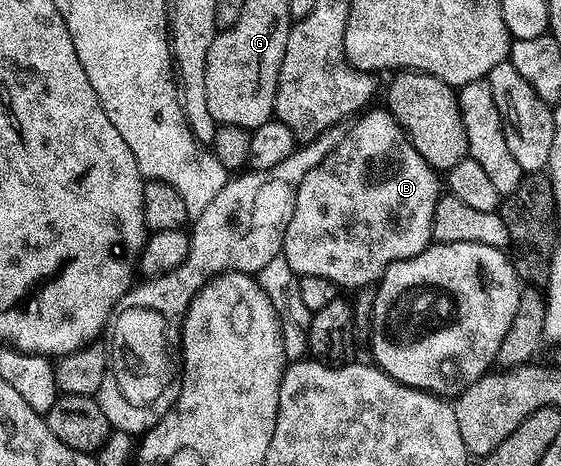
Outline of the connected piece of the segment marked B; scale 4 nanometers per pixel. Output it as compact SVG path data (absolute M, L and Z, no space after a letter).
M381 110L382 112L370 111L363 111L353 121L355 124L346 128L346 136L340 142L340 146L336 146L336 150L332 150L332 154L328 154L324 158L324 162L320 162L320 166L312 166L312 170L308 170L308 174L304 174L304 182L300 182L296 194L296 210L292 210L292 222L288 222L288 230L284 234L284 242L282 243L282 255L285 256L288 266L292 266L292 270L298 277L328 278L342 290L346 290L346 288L357 290L373 285L381 280L388 265L394 263L394 261L407 260L429 248L432 243L430 234L432 214L440 195L440 189L438 189L438 184L440 188L439 173L430 168L428 162L424 162L424 158L420 158L420 154L416 154L412 142L406 137L402 127L394 121L394 117L386 110Z

